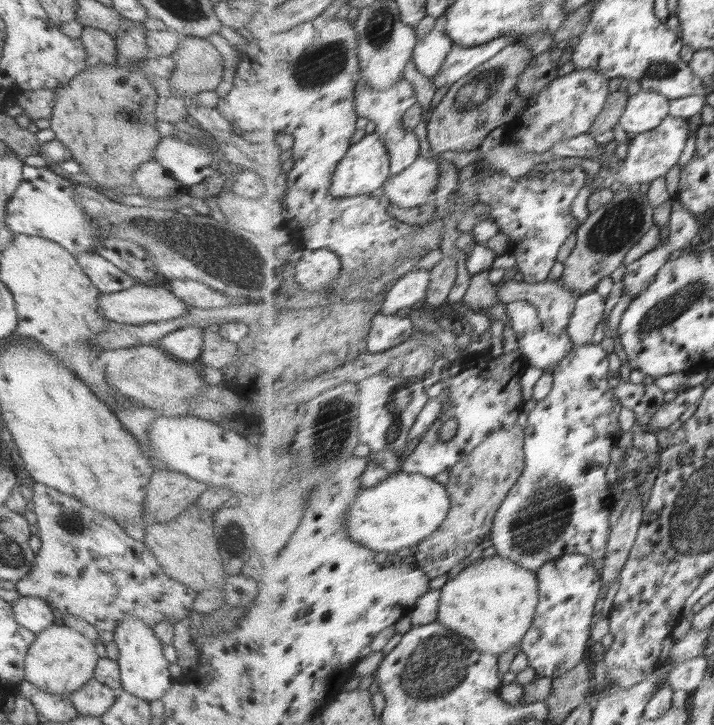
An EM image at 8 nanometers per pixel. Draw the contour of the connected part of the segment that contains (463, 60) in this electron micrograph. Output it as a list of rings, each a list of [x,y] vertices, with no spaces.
[[[509,36],[498,38],[498,40],[494,40],[489,44],[474,47],[464,47],[455,42],[448,61],[444,63],[438,77],[434,77],[431,82],[436,86],[436,91],[448,86],[448,84],[452,86],[471,74],[478,66],[482,66],[482,64],[495,58],[509,45],[517,43],[517,38],[510,38]]]

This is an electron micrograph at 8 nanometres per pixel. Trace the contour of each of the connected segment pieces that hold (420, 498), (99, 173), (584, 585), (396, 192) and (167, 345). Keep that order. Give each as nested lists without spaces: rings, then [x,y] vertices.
[[[405,470],[394,473],[376,488],[366,487],[366,492],[363,490],[357,500],[346,515],[346,526],[354,542],[378,553],[404,548],[404,552],[415,550],[444,525],[453,508],[453,498],[445,484],[437,482],[434,477]]]
[[[94,66],[76,74],[66,84],[58,84],[52,93],[56,93],[54,108],[51,109],[51,128],[56,138],[71,152],[71,158],[78,162],[83,174],[94,182],[117,194],[124,193],[123,186],[136,186],[134,173],[142,163],[154,159],[154,151],[160,142],[160,133],[156,129],[158,121],[155,109],[158,102],[157,90],[152,87],[148,77],[131,72],[126,67]]]
[[[582,554],[551,560],[537,574],[541,602],[533,627],[523,641],[523,652],[540,676],[556,679],[569,674],[591,655],[592,629],[599,617],[604,582],[594,559]]]
[[[421,157],[402,175],[390,178],[384,187],[384,196],[402,208],[422,206],[433,199],[441,174],[438,160]]]
[[[195,326],[181,328],[163,336],[158,345],[174,359],[197,363],[204,346],[203,330]]]

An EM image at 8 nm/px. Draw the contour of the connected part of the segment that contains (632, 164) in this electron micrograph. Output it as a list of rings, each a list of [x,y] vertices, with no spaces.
[[[670,116],[658,128],[654,130],[631,136],[627,157],[624,163],[620,164],[617,180],[624,187],[634,186],[637,184],[652,183],[654,180],[666,177],[666,174],[678,166],[688,138],[690,138],[689,119],[684,117]]]

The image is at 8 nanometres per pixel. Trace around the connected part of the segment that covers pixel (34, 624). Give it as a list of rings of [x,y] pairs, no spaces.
[[[20,595],[11,602],[12,615],[18,624],[37,633],[44,627],[59,623],[58,616],[41,598]]]

